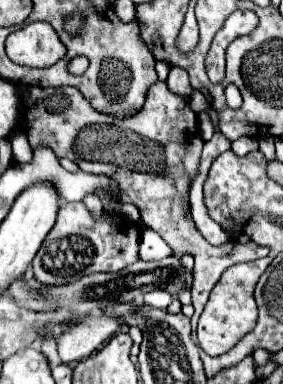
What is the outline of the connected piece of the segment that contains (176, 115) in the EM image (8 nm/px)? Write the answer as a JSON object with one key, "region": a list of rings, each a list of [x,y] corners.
{"region":[[[155,82],[147,92],[143,108],[129,118],[115,118],[111,114],[97,112],[91,102],[71,86],[31,86],[29,94],[21,96],[17,130],[27,132],[31,148],[45,144],[55,152],[57,158],[69,158],[77,162],[83,172],[111,176],[119,188],[119,202],[131,202],[139,208],[139,226],[143,230],[155,230],[175,254],[183,254],[185,244],[185,252],[195,256],[191,288],[195,314],[191,318],[191,336],[196,344],[199,316],[219,276],[237,262],[267,256],[267,248],[255,242],[239,244],[229,240],[223,246],[211,246],[195,228],[189,208],[189,184],[201,164],[203,138],[199,134],[199,118],[191,110],[189,98],[173,94],[165,82]]]}

